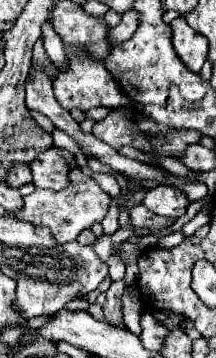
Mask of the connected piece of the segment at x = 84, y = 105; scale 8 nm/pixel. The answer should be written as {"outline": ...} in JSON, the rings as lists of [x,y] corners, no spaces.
{"outline":[[[80,57],[80,59],[72,59],[68,71],[58,73],[58,77],[54,79],[54,95],[58,99],[58,103],[64,109],[82,109],[88,111],[92,107],[108,107],[108,109],[116,109],[116,107],[124,107],[124,103],[128,105],[128,97],[124,97],[124,93],[120,91],[120,87],[116,85],[116,81],[112,79],[112,75],[104,69],[104,63],[100,59],[92,59],[92,57]]]}

